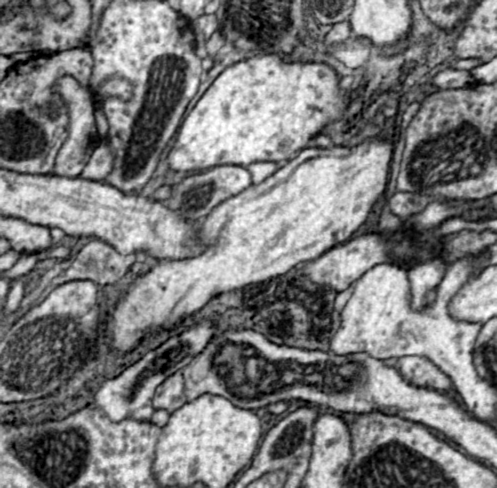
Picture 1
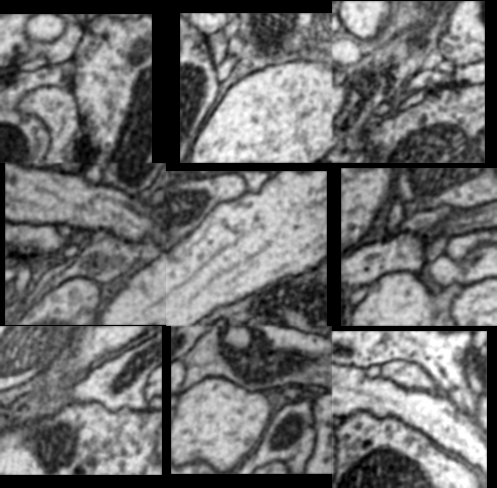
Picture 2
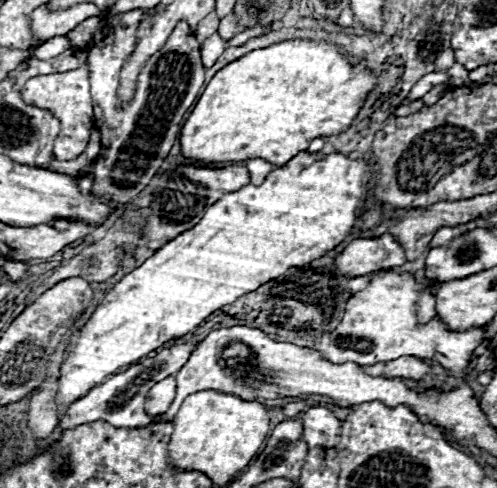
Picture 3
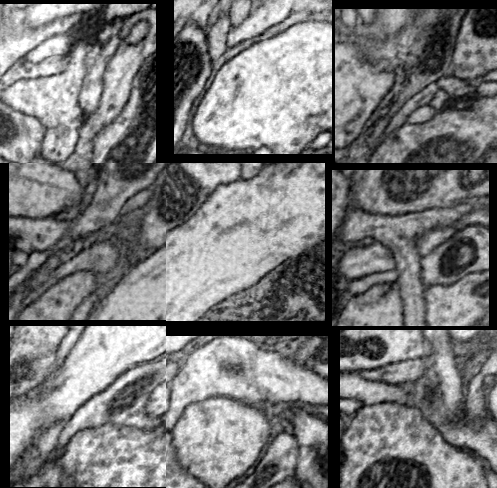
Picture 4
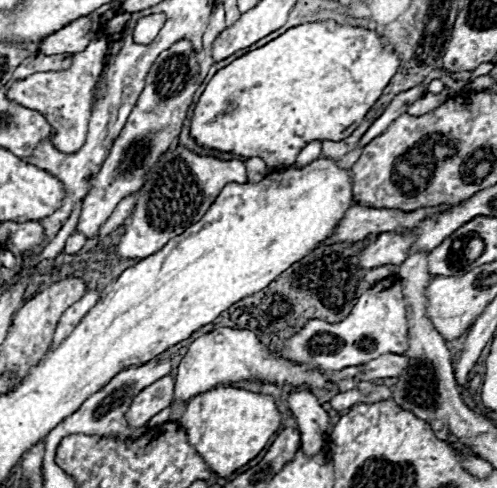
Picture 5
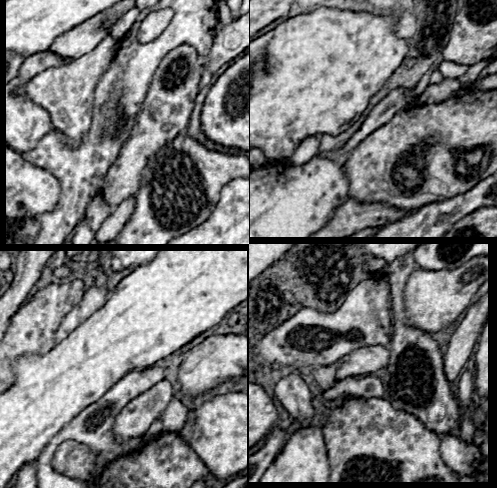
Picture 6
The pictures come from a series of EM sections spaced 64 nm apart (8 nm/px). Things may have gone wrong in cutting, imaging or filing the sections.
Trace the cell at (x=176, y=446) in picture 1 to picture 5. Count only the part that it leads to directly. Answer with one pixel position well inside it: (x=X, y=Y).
(x=228, y=426)

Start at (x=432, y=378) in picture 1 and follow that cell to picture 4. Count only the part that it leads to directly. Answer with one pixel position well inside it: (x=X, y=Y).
(x=402, y=372)

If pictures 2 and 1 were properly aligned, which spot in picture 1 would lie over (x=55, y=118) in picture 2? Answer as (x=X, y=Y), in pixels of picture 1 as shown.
(x=69, y=104)

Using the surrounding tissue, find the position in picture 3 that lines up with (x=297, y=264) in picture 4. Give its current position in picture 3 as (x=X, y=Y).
(x=304, y=269)

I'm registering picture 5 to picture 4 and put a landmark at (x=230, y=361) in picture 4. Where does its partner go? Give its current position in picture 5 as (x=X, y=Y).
(x=234, y=351)

